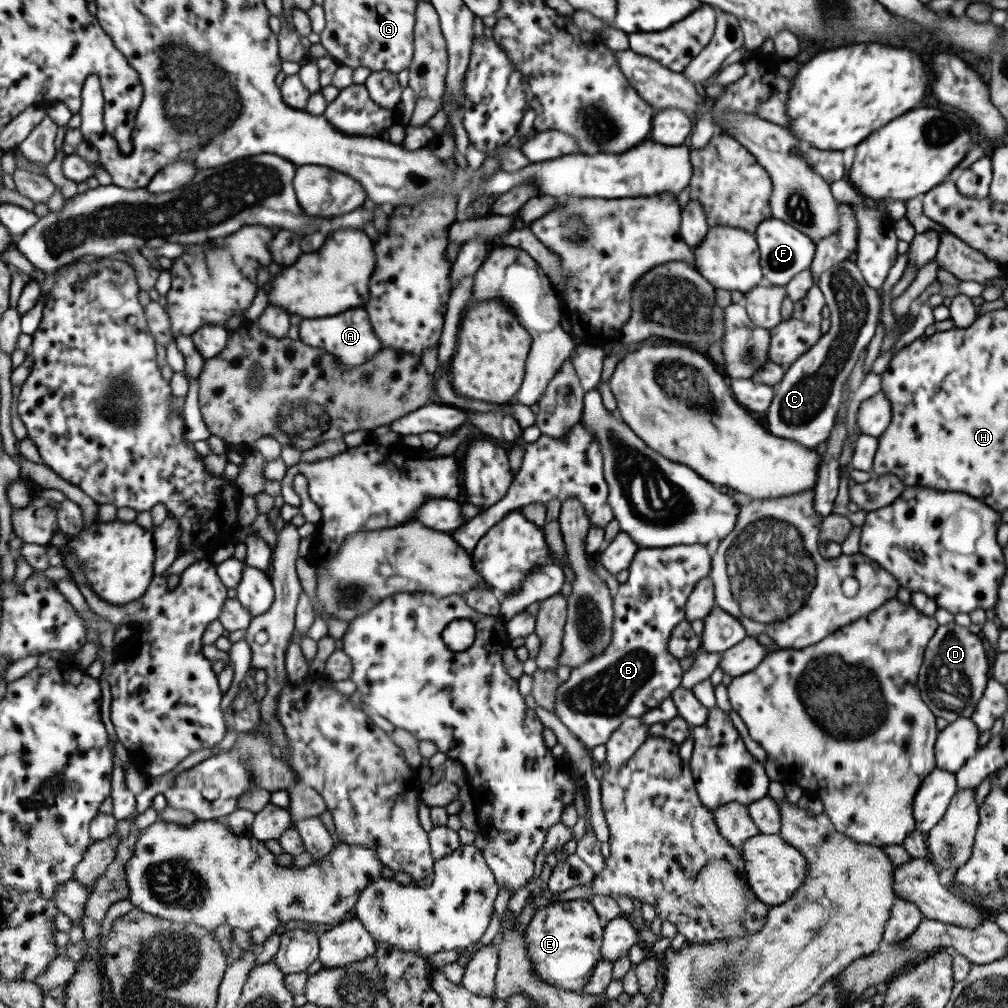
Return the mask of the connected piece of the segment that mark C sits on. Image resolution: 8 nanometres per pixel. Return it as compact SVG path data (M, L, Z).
M842 260L819 275L817 288L829 309L829 328L819 341L795 362L785 367L781 380L772 386L773 398L766 413L766 429L773 436L806 446L817 446L828 438L837 418L842 382L870 342L879 315L879 292L863 281L853 261Z

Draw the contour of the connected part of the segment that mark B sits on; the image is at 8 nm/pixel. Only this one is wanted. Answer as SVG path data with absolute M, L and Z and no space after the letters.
M705 544L638 548L627 570L627 579L624 583L619 583L617 593L612 598L614 615L610 643L601 654L592 656L580 666L571 668L567 681L561 681L555 691L553 714L587 750L598 744L604 744L624 718L639 719L642 714L657 707L680 686L681 667L679 661L667 650L667 641L672 628L684 619L684 604L695 583L700 578L708 576L710 557Z

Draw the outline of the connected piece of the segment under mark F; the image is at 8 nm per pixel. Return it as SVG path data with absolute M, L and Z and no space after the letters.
M771 217L757 225L754 237L760 254L763 283L786 286L795 276L795 273L810 266L814 255L815 242L788 224Z

